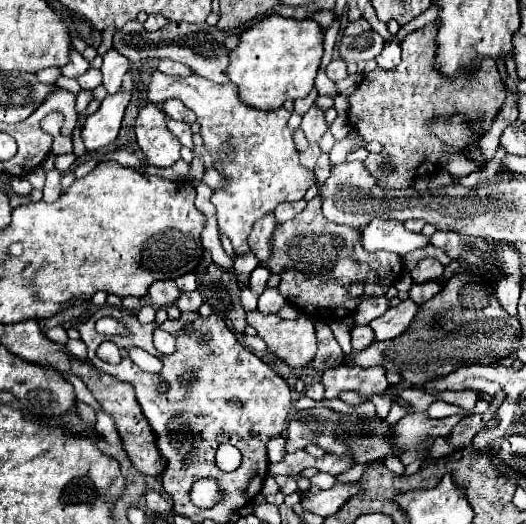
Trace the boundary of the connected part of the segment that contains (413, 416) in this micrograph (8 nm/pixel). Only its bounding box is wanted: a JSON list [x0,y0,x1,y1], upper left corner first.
[392,411,464,465]

